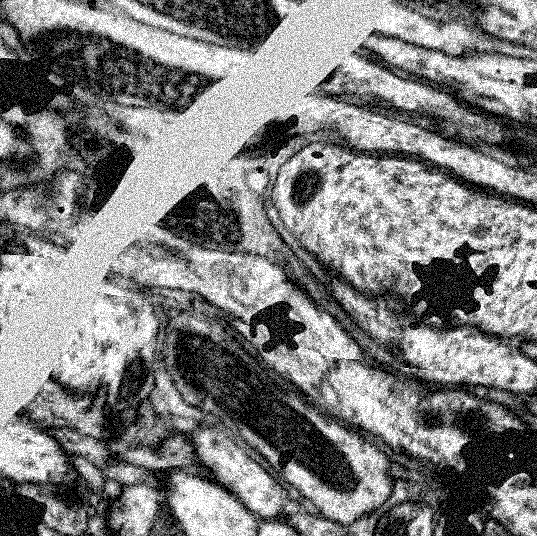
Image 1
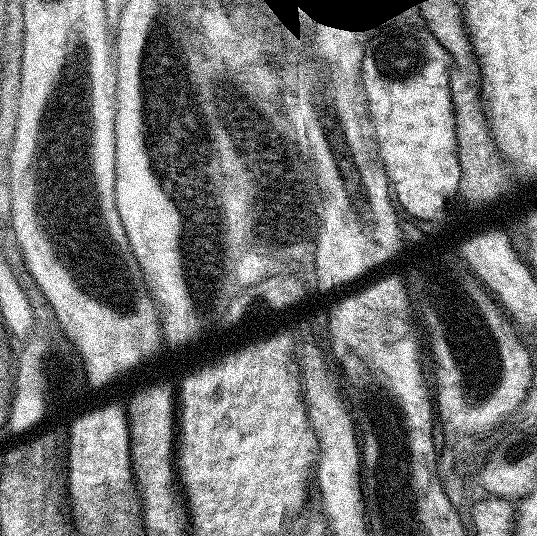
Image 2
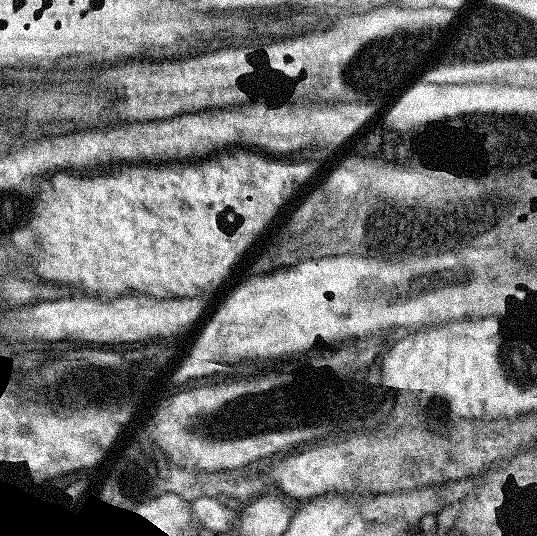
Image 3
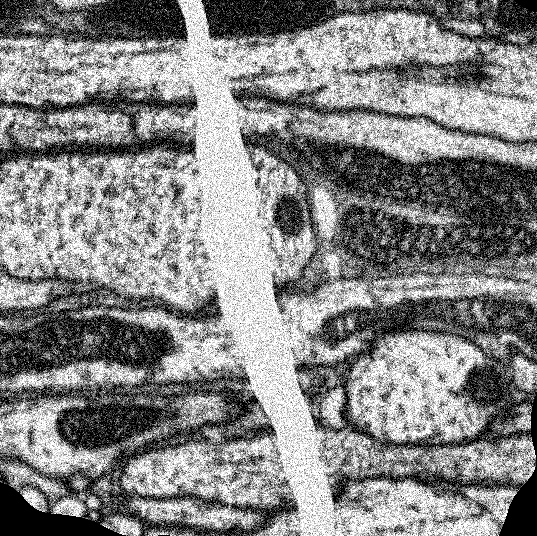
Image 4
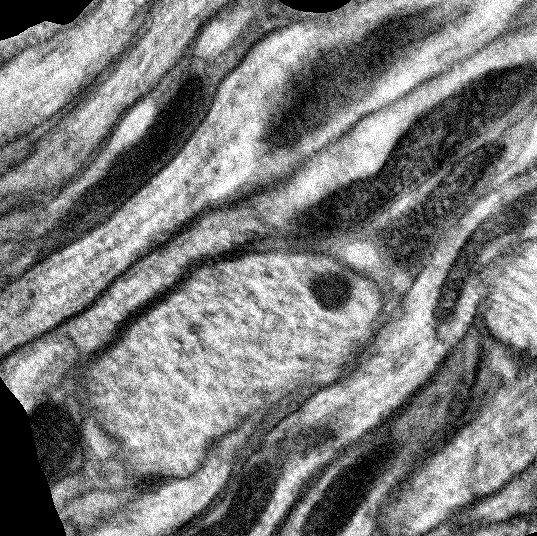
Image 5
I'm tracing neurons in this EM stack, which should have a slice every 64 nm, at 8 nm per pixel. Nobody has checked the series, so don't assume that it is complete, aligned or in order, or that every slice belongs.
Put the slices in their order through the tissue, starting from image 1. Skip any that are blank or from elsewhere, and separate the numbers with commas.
1, 3, 2, 5, 4

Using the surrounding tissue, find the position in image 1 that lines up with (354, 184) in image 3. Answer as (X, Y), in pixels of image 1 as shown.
(255, 184)

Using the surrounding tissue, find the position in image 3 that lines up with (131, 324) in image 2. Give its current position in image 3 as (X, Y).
(333, 79)

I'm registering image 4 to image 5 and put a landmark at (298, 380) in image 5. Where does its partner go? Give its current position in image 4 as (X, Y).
(153, 281)

